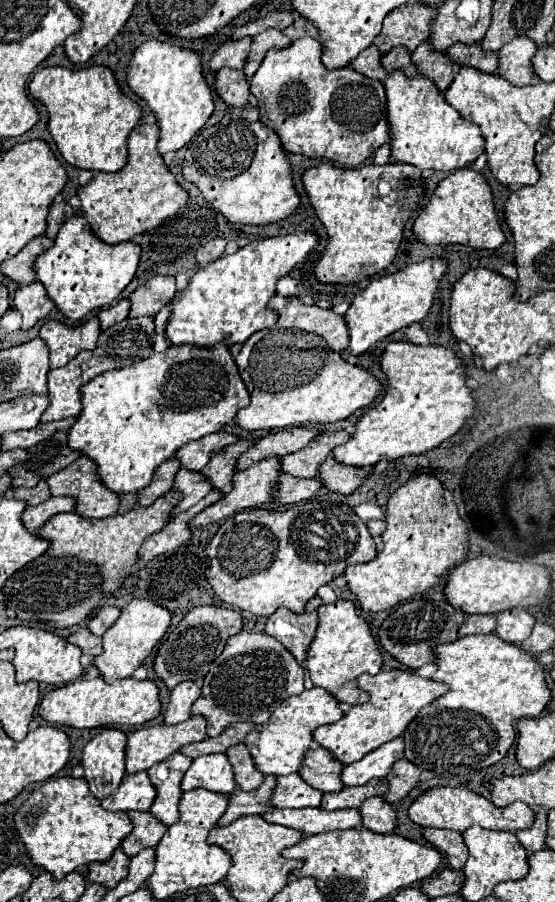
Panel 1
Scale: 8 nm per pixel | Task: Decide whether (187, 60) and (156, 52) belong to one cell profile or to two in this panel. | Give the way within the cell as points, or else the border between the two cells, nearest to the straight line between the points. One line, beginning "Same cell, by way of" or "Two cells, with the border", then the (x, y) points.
Same cell, by way of (169, 53)

